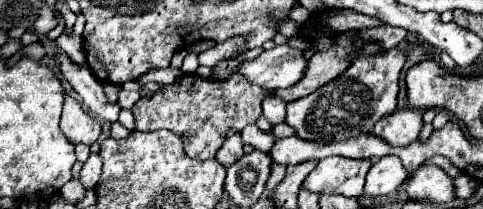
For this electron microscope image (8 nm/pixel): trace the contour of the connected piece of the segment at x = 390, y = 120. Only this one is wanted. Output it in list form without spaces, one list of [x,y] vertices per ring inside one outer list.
[[[397,108],[387,118],[381,118],[379,122],[375,122],[373,134],[389,142],[391,146],[407,146],[419,138],[421,124],[423,120],[419,110]]]

